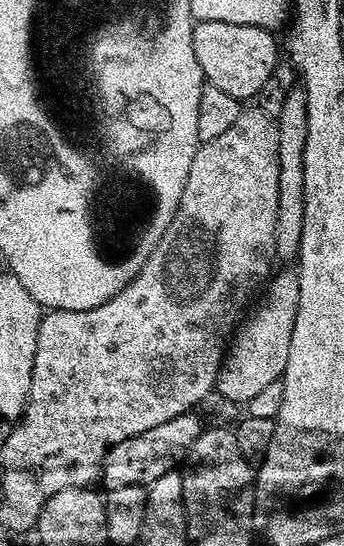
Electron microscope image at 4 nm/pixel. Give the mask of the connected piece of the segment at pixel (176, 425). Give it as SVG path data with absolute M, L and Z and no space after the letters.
M189 412L182 416L174 416L174 420L166 420L166 424L158 424L158 428L150 428L150 432L142 432L130 440L122 440L122 444L112 447L104 457L102 482L108 490L126 488L127 486L147 487L158 476L166 476L166 472L177 469L188 456L188 450L198 440L202 429L199 413Z

